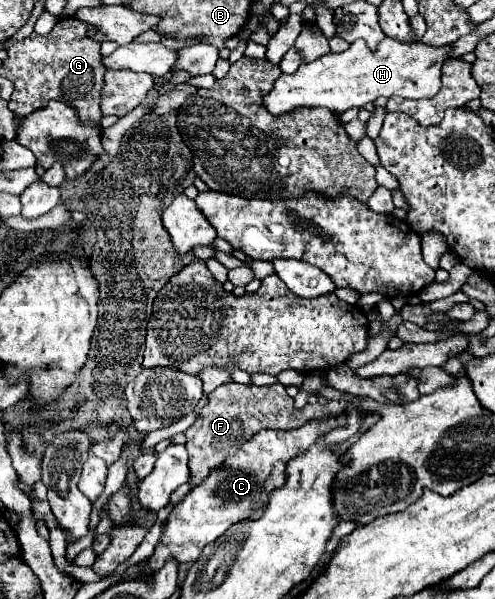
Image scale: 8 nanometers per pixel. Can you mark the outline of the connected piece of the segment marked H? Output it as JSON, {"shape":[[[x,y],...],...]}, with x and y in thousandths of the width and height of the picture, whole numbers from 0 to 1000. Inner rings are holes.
{"shape":[[[778,62],[758,85],[749,85],[733,65],[705,75],[693,88],[661,88],[632,105],[608,109],[588,125],[568,125],[547,155],[531,165],[531,175],[552,192],[572,192],[600,179],[661,179],[673,189],[693,189],[709,179],[733,179],[762,162],[818,162],[859,165],[887,155],[891,112],[911,88],[911,75],[871,78],[855,68],[806,72]]]}

